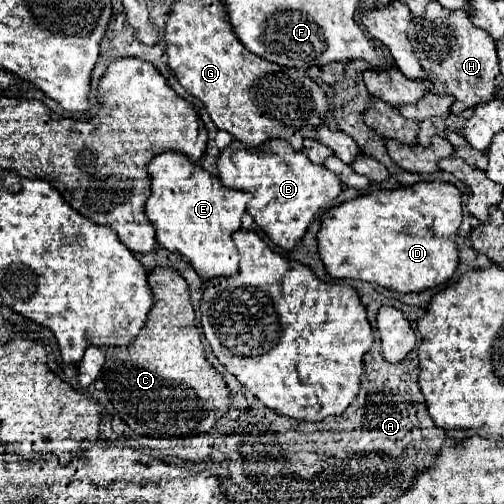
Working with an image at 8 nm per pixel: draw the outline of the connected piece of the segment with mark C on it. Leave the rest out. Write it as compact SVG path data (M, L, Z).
M154 268L148 274L148 284L154 294L154 306L148 312L146 326L128 346L108 346L104 350L106 364L100 378L106 384L106 394L116 406L120 418L140 436L152 438L190 438L208 434L230 406L230 390L224 378L206 362L204 346L194 324L194 308L186 280L172 268Z

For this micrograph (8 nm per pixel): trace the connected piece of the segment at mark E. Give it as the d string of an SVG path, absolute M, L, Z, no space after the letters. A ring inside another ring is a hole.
M162 152L148 162L146 172L150 176L150 198L146 200L146 216L156 228L156 240L168 248L170 252L178 252L184 262L188 262L202 280L210 280L214 276L232 276L238 270L238 250L232 242L232 232L240 228L242 214L246 212L246 204L252 200L250 192L234 190L222 186L222 182L206 172L200 164L192 162L188 156L178 152Z

